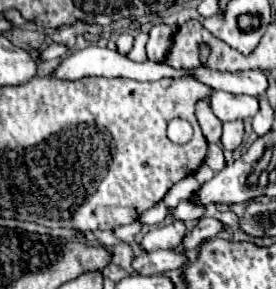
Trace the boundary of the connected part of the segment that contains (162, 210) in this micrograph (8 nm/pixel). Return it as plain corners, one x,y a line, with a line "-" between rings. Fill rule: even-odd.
161,200
151,209
147,210
146,214
142,214
142,216
140,216
140,222
147,225
157,224
162,222
168,213
168,209
166,208
163,200

